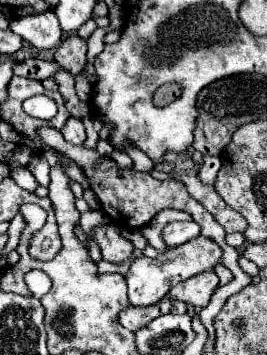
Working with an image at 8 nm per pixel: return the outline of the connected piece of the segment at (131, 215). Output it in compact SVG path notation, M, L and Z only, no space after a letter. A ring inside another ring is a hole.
M44 127L44 129L40 129L38 133L40 133L40 139L42 139L46 145L50 145L50 147L54 147L56 151L68 155L70 159L74 159L74 161L84 169L84 173L86 173L86 177L88 177L88 181L90 181L90 187L92 187L92 191L96 193L96 197L98 197L98 201L100 201L102 211L110 217L110 221L112 221L114 225L140 229L140 227L144 227L146 223L150 223L150 219L152 219L158 211L166 209L166 207L186 211L186 213L190 213L190 215L194 217L196 223L200 223L202 235L208 237L208 239L212 239L212 241L216 241L216 243L222 247L222 261L220 261L220 263L226 265L232 273L238 271L238 251L236 251L234 247L230 247L230 245L224 241L224 237L226 237L224 227L220 227L220 225L216 223L216 219L214 219L194 197L190 197L190 193L186 191L186 187L184 187L182 183L176 183L176 179L164 179L164 181L160 181L160 179L154 179L152 175L146 175L146 173L142 173L142 171L136 171L134 167L132 167L132 169L122 169L122 167L118 167L118 163L116 163L114 159L98 155L96 149L84 149L84 147L76 147L76 145L66 143L64 137L62 137L62 133L56 131L56 129Z

